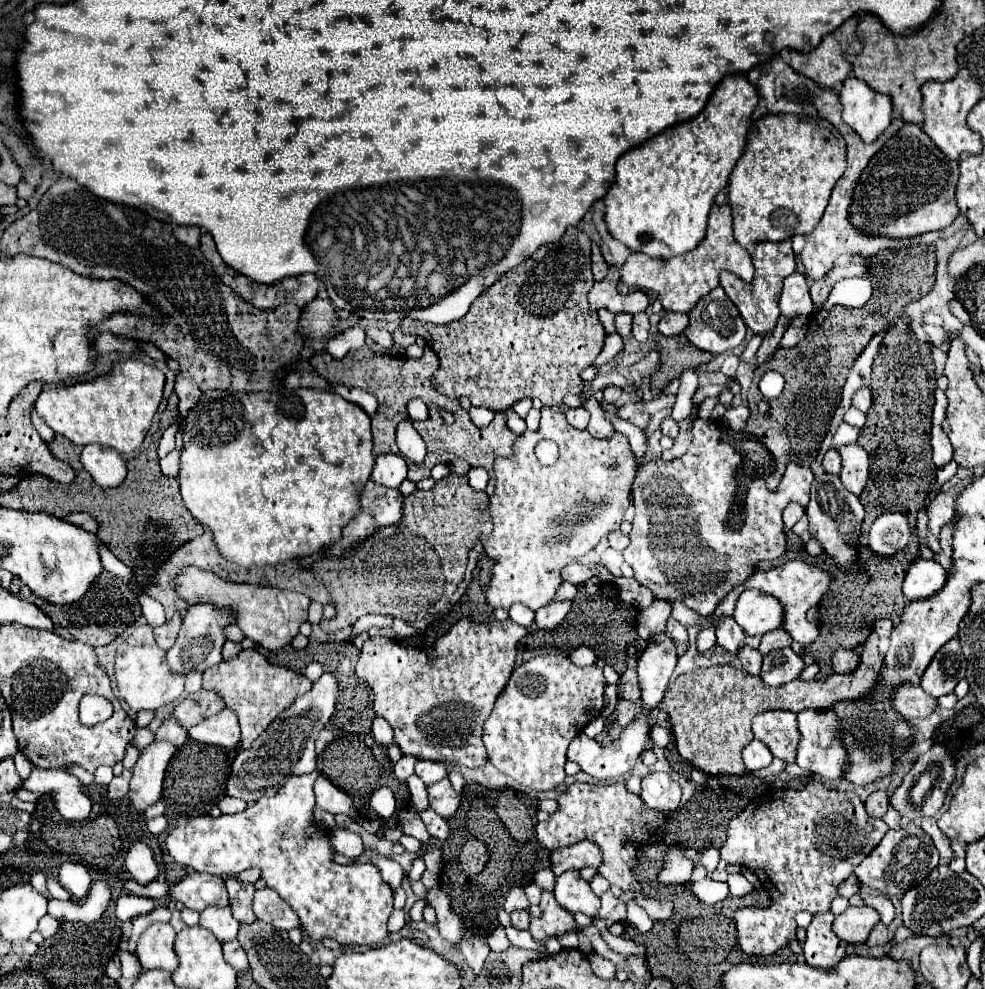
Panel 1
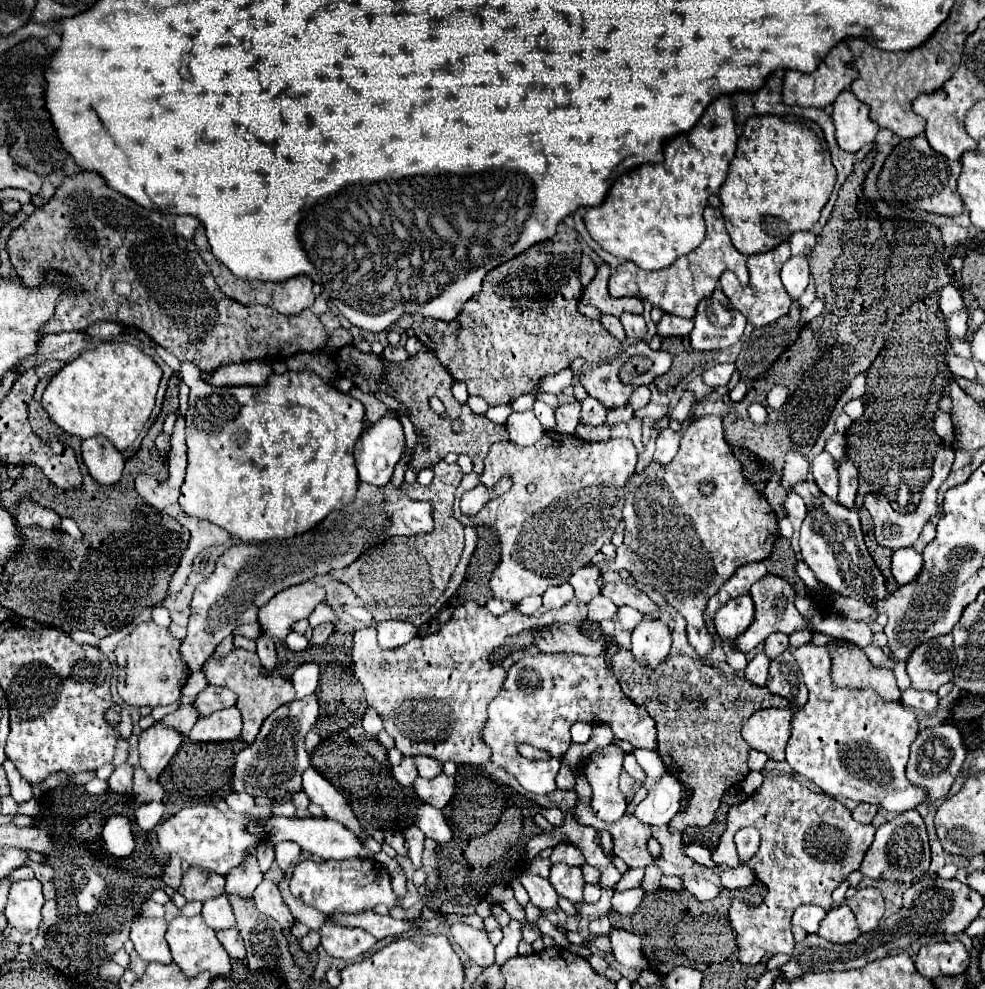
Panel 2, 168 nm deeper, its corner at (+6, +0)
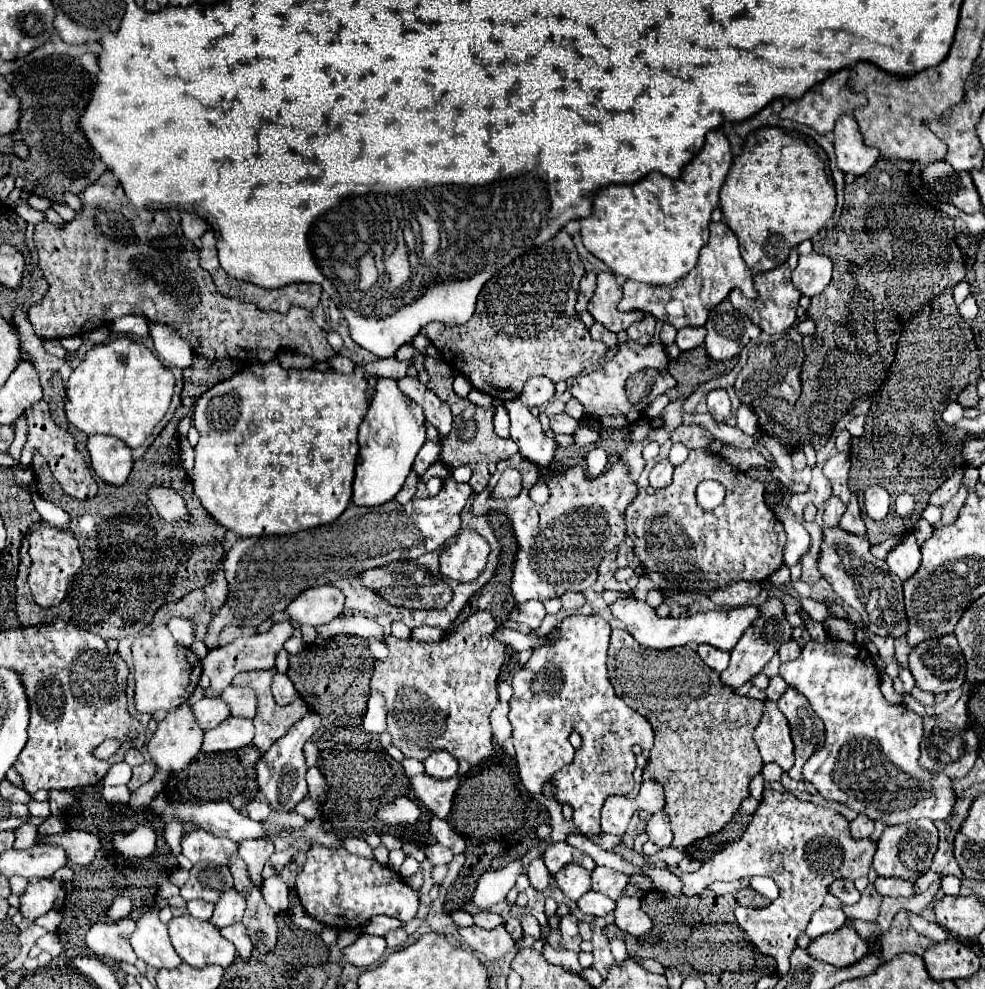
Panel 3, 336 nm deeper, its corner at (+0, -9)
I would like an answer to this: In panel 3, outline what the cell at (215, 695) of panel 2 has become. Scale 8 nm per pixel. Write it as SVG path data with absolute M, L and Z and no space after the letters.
M230 685L222 691L224 701L230 705L232 715L236 717L254 717L256 715L256 693L254 689L246 689L242 685Z

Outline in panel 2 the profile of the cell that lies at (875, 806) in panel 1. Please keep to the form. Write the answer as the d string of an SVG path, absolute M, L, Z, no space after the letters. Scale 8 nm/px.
M858 804L856 810L852 810L852 816L854 816L854 820L860 822L860 824L870 824L872 818L876 816L878 808L880 808L878 804Z

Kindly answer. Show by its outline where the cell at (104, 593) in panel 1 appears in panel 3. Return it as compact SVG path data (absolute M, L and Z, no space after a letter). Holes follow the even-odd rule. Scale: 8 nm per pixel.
M98 479L98 493L92 501L78 501L70 497L68 515L70 515L70 527L80 543L84 565L72 579L66 599L58 607L44 609L34 603L30 587L26 583L30 557L20 555L20 567L18 567L18 579L16 579L16 615L22 625L52 623L56 615L60 615L68 623L74 623L76 627L86 629L90 633L96 633L102 639L122 639L126 635L138 635L152 621L154 613L162 607L162 603L166 605L172 601L180 601L190 591L202 589L202 585L208 585L216 565L224 557L222 553L224 541L194 541L194 537L198 537L198 533L190 533L194 525L176 525L176 523L162 521L162 517L158 517L150 501L146 501L146 505L142 505L142 509L134 513L134 517L130 517L126 509L118 513L118 505L114 505L114 487L106 485L102 479ZM194 569L202 569L202 581L194 581Z

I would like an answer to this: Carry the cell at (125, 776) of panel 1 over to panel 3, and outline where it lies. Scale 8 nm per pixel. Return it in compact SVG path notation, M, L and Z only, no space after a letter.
M142 763L142 765L134 767L132 771L134 771L134 775L132 775L130 783L128 783L128 789L130 789L130 791L136 791L142 783L146 783L146 781L150 781L150 779L154 777L156 765L154 765L154 763Z

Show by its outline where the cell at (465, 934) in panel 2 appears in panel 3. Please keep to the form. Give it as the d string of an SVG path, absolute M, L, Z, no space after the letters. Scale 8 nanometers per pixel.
M472 925L472 927L460 929L460 935L464 943L470 945L484 959L502 959L516 945L504 925L498 925L496 929L490 929L490 931Z

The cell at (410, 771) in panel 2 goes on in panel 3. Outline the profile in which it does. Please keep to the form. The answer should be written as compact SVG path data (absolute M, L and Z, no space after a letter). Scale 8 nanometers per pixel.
M402 759L402 767L404 767L404 771L406 771L406 775L408 777L414 777L414 775L418 775L418 773L424 773L424 765L422 763L418 763L416 759Z

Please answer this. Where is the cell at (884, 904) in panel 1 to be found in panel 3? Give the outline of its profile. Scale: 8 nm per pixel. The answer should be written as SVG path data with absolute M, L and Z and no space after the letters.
M834 881L834 885L830 885L830 895L834 895L842 905L852 905L860 899L860 893L852 881Z

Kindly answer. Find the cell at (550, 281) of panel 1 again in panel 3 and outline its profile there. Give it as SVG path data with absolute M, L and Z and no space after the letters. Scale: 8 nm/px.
M560 231L554 239L516 257L490 277L468 323L430 323L422 333L442 351L444 361L454 371L466 375L472 387L494 399L516 399L524 383L534 375L544 375L552 383L568 381L596 365L608 349L590 339L586 325L574 311L582 275L584 265L572 237Z

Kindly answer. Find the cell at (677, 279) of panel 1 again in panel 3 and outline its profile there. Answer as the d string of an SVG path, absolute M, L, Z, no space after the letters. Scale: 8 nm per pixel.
M710 223L710 241L702 249L694 271L690 271L686 277L682 277L672 285L646 285L638 281L626 281L622 285L624 297L618 303L618 309L620 311L638 309L650 313L652 317L670 323L676 329L702 327L708 319L710 309L722 303L734 287L738 287L748 299L756 297L756 289L752 285L752 271L748 269L748 265L740 255L736 235L728 229L726 223Z

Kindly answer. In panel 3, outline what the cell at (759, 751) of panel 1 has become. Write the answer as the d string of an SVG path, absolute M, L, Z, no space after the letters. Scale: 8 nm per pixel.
M766 763L766 765L762 767L762 777L764 777L766 781L780 781L782 773L784 773L782 767L776 765L776 763Z

